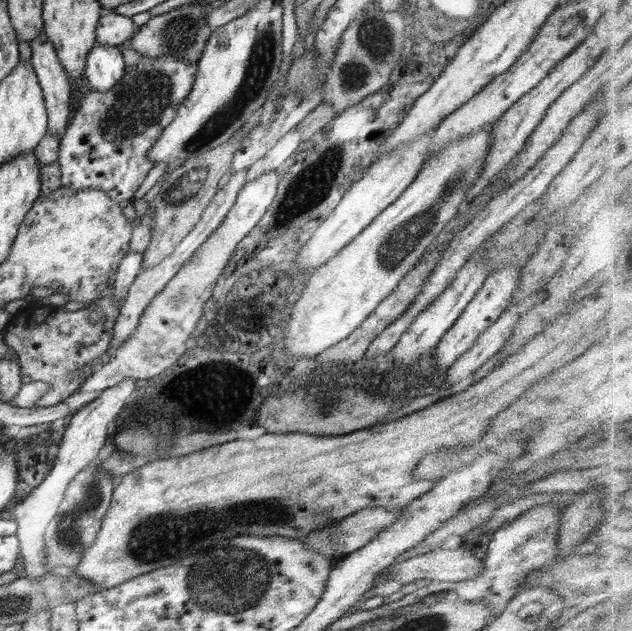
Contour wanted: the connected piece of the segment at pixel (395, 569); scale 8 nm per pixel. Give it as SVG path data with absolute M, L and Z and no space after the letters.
M441 546L437 550L428 552L427 554L398 562L396 565L388 567L387 569L391 574L389 580L396 580L406 585L409 584L409 582L417 582L423 578L433 583L443 582L443 580L445 580L445 582L463 582L474 579L477 575L480 575L483 567L484 561L481 561L476 555L473 555L470 549L460 546L456 550L450 550Z

